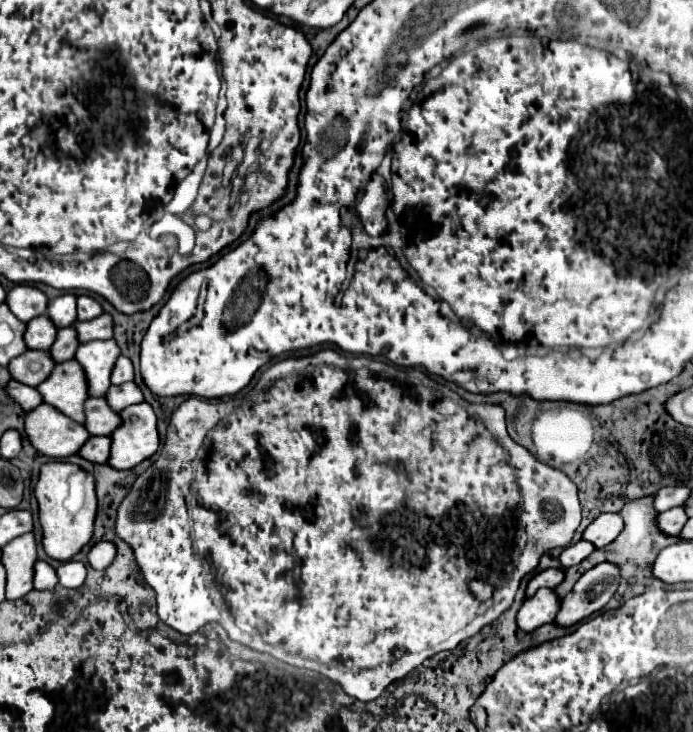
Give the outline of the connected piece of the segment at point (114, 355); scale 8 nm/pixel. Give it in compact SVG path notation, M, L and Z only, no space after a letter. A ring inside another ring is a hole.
M93 340L77 348L75 360L81 364L85 372L89 396L103 396L105 390L111 386L109 374L117 358L119 358L119 350L113 340L103 340L103 342Z

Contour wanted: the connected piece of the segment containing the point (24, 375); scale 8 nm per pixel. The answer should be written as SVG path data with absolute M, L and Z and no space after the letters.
M25 350L21 356L13 358L7 366L13 380L27 384L27 386L39 386L47 378L47 374L53 370L53 360L47 352L39 350Z

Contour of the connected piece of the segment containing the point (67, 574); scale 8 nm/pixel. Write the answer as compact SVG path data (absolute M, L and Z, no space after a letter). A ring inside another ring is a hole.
M65 562L57 568L57 578L63 588L79 588L85 582L87 568L83 562Z

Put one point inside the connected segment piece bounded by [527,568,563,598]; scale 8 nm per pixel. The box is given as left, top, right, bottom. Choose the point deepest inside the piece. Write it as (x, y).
(550, 578)

